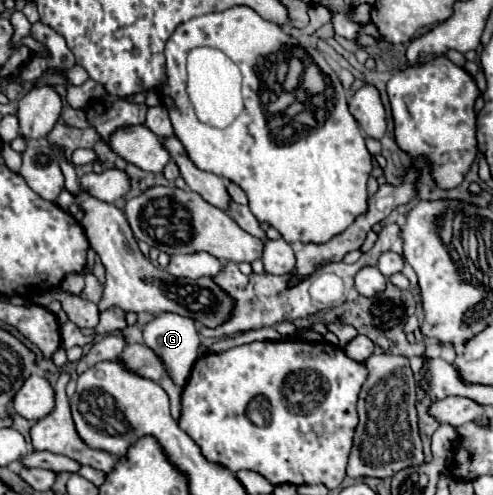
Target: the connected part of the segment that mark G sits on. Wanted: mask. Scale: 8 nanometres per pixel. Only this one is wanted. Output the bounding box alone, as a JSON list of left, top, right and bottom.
[143,314,201,386]

